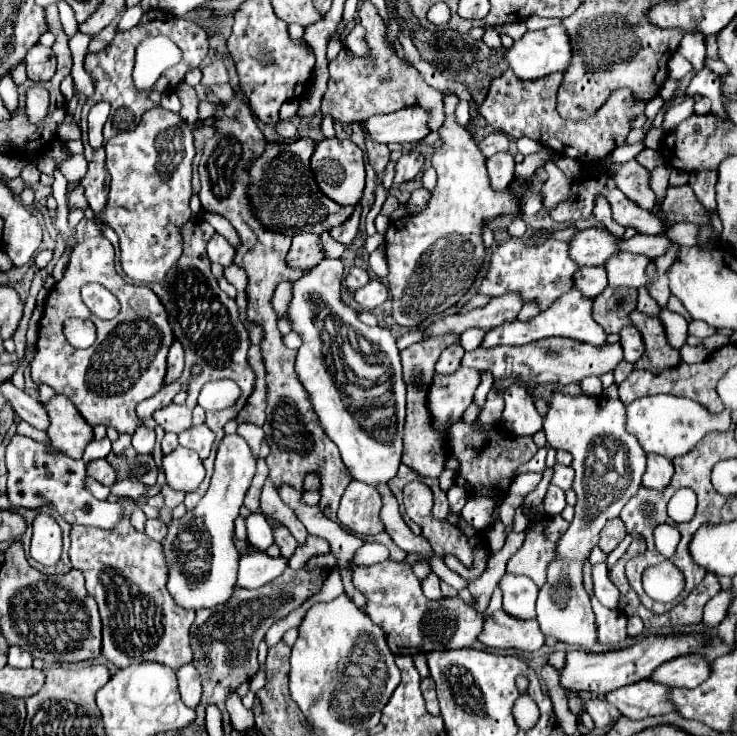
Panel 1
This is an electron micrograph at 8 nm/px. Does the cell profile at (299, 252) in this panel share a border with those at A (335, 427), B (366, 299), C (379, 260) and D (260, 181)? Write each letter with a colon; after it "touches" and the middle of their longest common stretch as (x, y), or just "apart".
A: touches (315, 264)
B: apart
C: apart
D: touches (305, 232)

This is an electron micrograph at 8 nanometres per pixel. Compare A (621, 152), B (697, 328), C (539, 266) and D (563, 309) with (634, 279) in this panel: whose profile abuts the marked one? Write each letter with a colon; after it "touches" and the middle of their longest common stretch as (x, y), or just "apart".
A: apart
B: apart
C: apart
D: apart

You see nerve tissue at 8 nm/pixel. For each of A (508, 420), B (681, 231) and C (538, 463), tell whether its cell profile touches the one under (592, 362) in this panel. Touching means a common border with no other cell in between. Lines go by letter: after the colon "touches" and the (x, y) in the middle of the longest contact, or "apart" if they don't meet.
A: touches (514, 383)
B: apart
C: apart

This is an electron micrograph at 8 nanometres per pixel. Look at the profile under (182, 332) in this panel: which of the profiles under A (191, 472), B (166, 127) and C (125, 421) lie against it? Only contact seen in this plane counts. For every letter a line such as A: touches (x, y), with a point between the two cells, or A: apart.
A: touches (202, 479)
B: touches (179, 256)
C: touches (164, 308)

